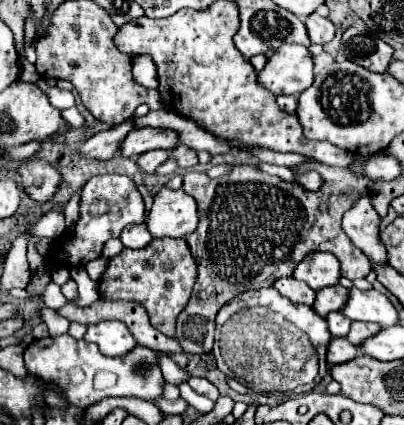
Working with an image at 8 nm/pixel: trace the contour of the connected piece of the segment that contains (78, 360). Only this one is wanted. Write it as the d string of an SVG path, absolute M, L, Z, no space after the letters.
M70 334L34 340L24 352L24 362L30 374L56 382L56 386L64 390L66 400L80 408L88 408L108 396L156 400L160 398L164 384L154 350L138 346L132 354L126 354L126 358L106 358L100 354L100 350L96 350L96 346L76 340Z

